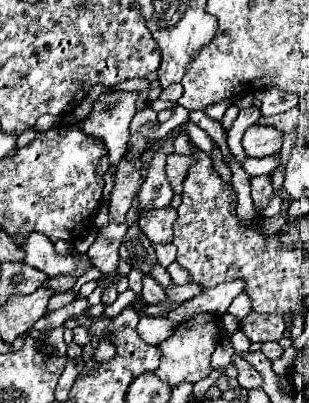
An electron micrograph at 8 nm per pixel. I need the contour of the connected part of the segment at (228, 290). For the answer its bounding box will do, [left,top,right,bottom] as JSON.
[168,281,244,323]

